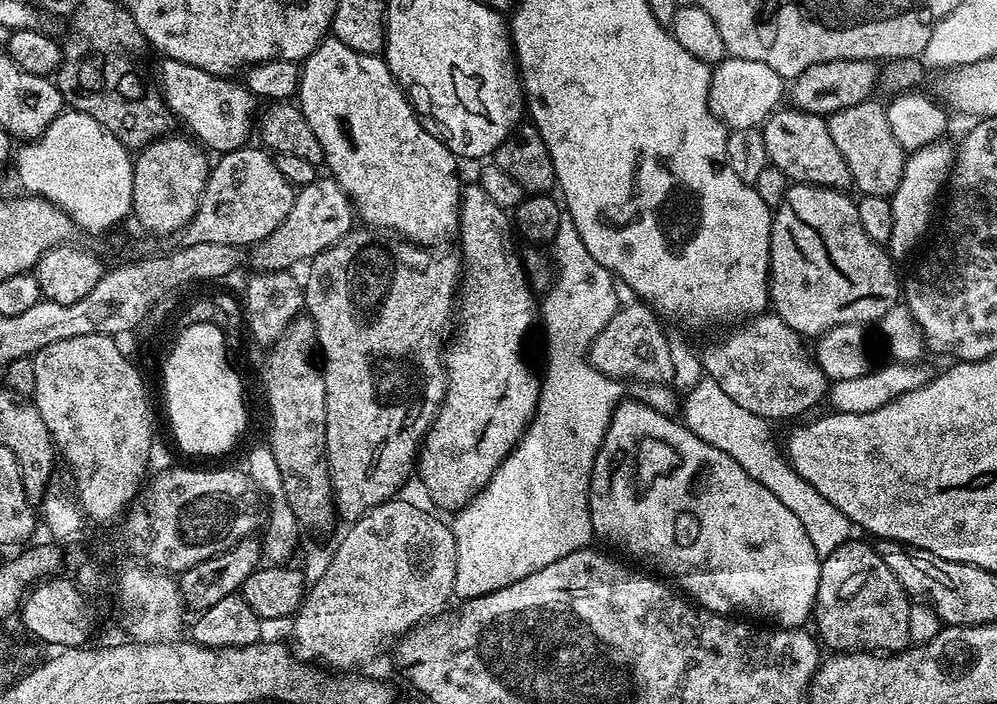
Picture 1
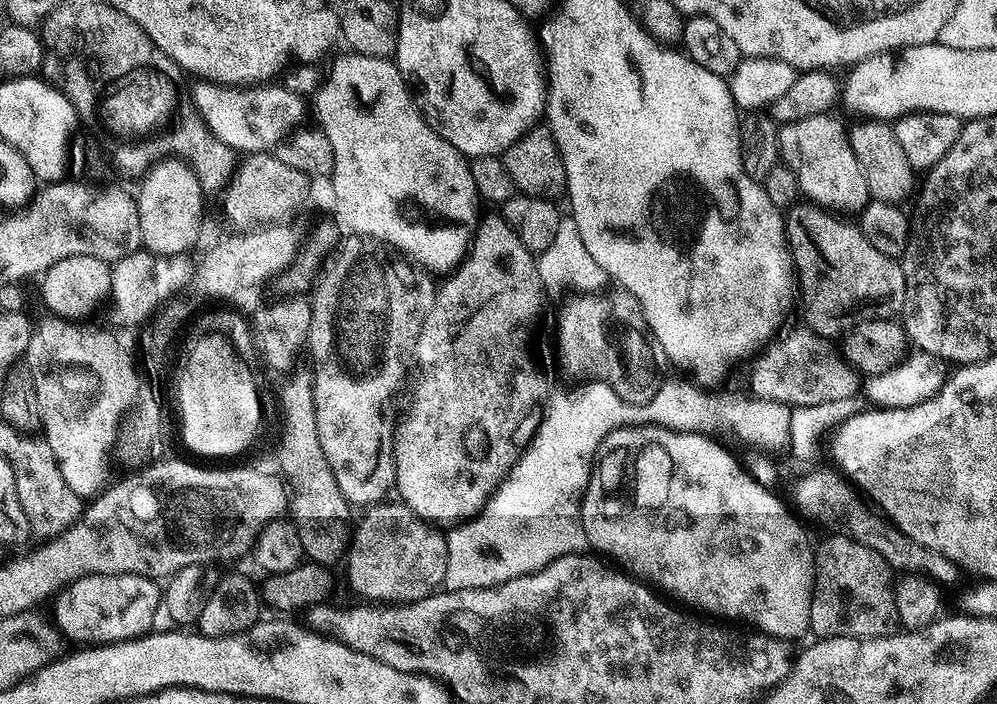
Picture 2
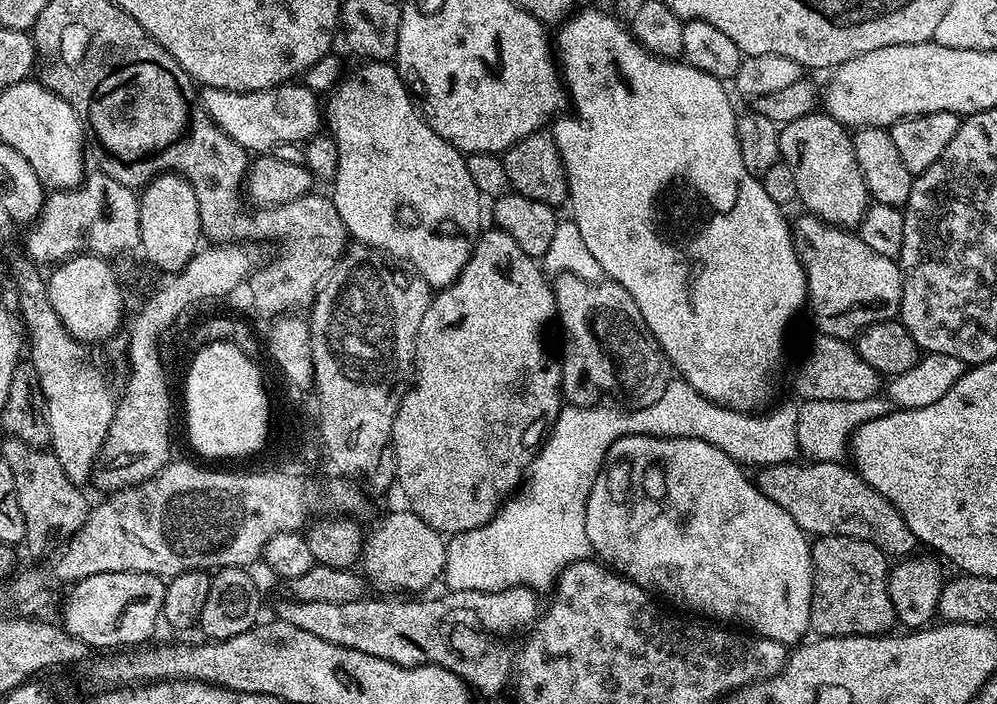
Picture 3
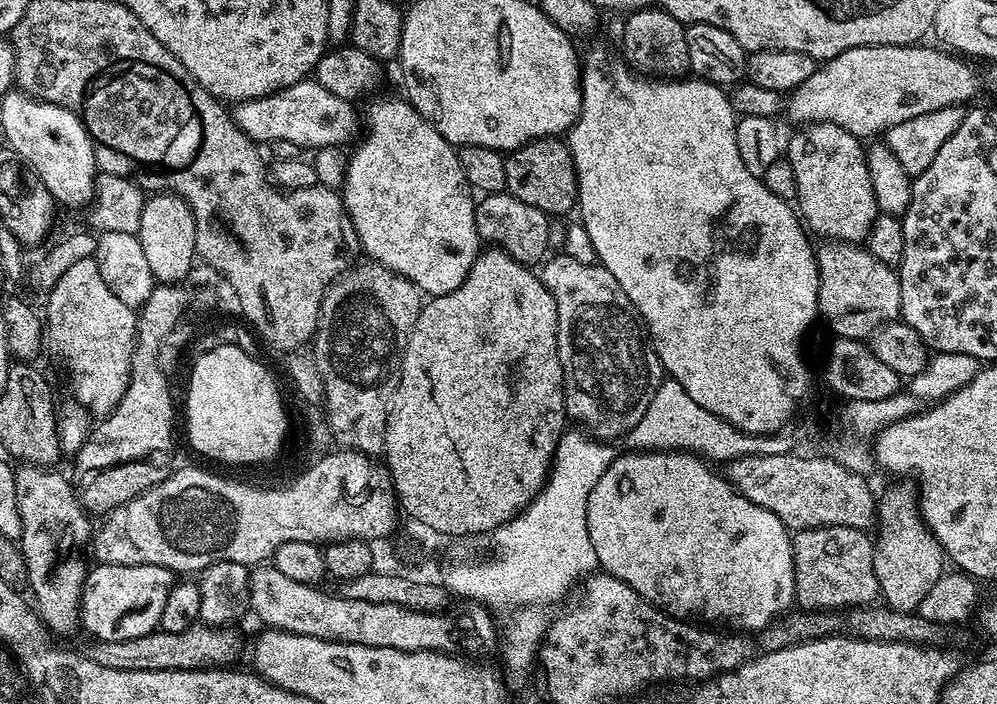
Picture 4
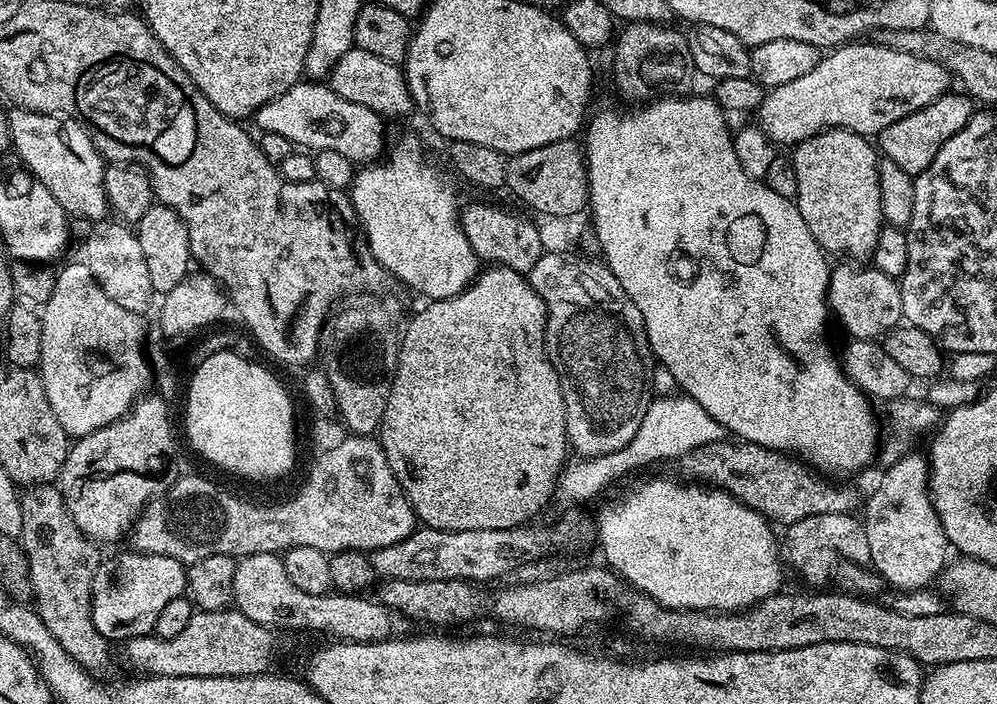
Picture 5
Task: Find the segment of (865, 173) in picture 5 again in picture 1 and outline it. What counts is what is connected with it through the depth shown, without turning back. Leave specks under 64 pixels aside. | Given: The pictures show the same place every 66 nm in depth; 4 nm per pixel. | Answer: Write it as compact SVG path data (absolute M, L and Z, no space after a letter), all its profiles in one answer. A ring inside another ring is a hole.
M788 106L783 110L773 112L764 121L762 131L769 161L775 168L788 175L789 181L802 184L819 184L821 188L839 188L841 190L847 189L852 184L852 174L846 166L846 158L842 158L841 151L834 144L834 138L830 136L828 121L825 117L815 116L809 112L802 112L799 108Z

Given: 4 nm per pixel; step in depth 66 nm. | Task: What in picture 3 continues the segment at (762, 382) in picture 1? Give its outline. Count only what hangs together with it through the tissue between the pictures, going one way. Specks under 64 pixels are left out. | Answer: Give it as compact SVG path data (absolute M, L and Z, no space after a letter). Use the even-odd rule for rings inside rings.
M823 334L813 335L812 349L796 372L796 392L801 401L816 399L845 399L857 401L870 399L881 391L880 373L874 371L847 340L839 340Z

